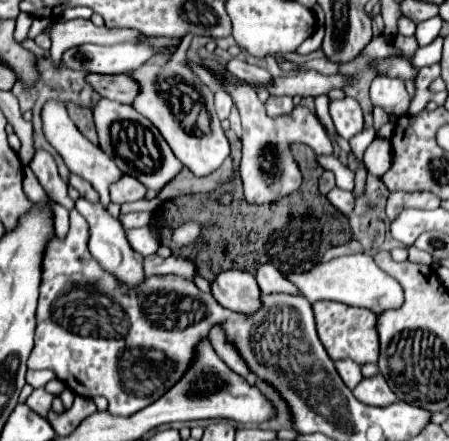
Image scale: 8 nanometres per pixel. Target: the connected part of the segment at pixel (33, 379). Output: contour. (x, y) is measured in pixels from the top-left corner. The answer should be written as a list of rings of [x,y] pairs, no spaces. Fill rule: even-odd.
[[[29,371],[27,373],[27,383],[33,387],[43,387],[51,379],[57,379],[57,375],[53,371]]]

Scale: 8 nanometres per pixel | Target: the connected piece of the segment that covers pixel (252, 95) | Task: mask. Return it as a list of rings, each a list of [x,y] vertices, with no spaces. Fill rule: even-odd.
[[[243,85],[241,89],[231,91],[231,97],[239,109],[241,123],[243,123],[243,157],[241,157],[241,181],[243,181],[243,193],[245,199],[251,205],[263,205],[263,203],[275,203],[283,197],[293,195],[299,191],[303,183],[303,175],[299,171],[299,165],[293,157],[291,145],[293,143],[305,143],[311,149],[315,149],[317,155],[333,155],[333,143],[321,125],[315,111],[295,105],[291,113],[285,113],[281,117],[269,117],[265,111],[265,105],[259,101],[257,93]]]

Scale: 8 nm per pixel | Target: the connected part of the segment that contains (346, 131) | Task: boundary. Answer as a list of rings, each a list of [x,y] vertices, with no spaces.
[[[353,97],[333,101],[333,123],[343,139],[351,139],[363,131],[363,111]]]

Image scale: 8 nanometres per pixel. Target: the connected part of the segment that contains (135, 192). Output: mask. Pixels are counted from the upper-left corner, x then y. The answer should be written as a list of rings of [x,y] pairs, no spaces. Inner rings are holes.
[[[125,175],[125,177],[121,177],[121,181],[117,181],[117,185],[113,185],[111,201],[117,205],[123,205],[123,203],[145,199],[145,193],[147,193],[145,185],[141,185],[137,179]]]

